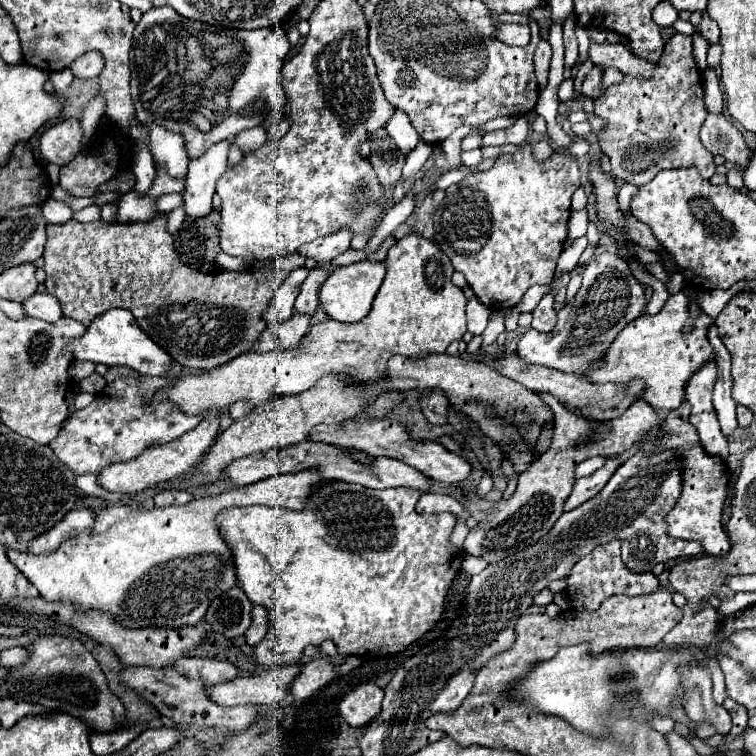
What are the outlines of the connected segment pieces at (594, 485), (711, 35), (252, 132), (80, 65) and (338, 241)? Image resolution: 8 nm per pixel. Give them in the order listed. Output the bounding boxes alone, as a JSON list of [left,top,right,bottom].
[[563,457,621,511],[697,11,719,45],[235,125,267,153],[71,53,103,77],[297,231,351,263]]

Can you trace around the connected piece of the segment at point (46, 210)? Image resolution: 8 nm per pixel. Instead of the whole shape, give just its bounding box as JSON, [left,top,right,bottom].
[41,197,71,223]

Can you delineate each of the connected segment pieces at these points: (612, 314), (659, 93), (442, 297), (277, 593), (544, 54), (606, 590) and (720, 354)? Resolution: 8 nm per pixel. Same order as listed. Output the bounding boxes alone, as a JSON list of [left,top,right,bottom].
[[517,253,645,375],[595,33,715,185],[165,235,467,413],[217,481,465,669],[535,41,551,89],[565,541,659,611],[707,319,739,437]]

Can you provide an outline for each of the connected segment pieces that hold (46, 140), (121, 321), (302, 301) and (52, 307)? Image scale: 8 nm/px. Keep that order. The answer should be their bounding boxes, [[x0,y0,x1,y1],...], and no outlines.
[[39,119,83,167],[69,309,173,377],[295,269,329,317],[23,293,63,323]]

